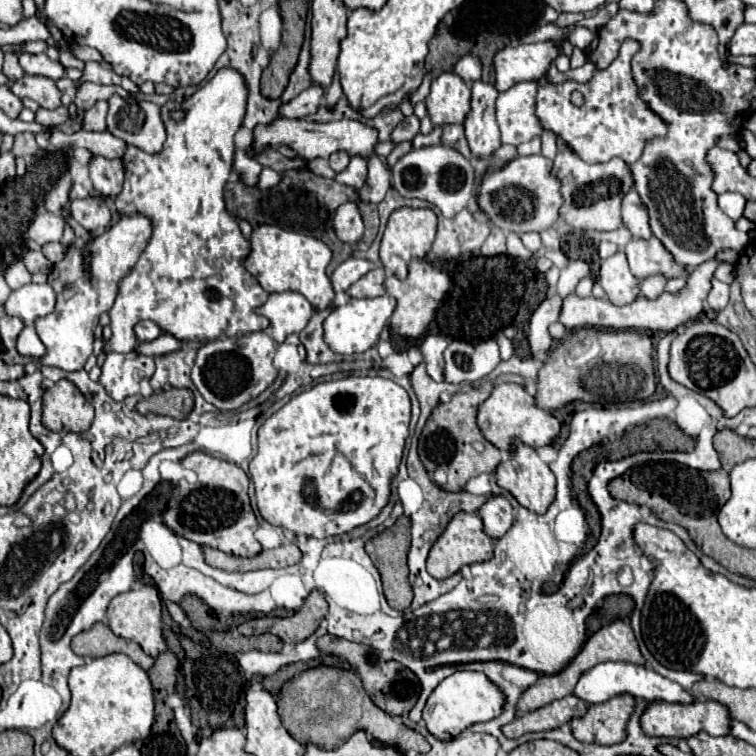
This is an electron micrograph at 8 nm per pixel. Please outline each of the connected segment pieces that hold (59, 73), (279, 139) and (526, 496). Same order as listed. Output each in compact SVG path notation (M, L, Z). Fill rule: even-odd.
M20 54L20 66L26 74L46 76L58 80L66 74L66 68L60 62L52 62L46 54Z
M278 118L270 122L270 126L256 126L254 128L254 150L266 150L266 146L290 146L298 156L306 160L314 158L328 158L332 152L344 150L350 156L370 156L376 144L376 130L364 126L362 122L354 120L338 120L338 122L308 122L308 120L290 120L290 118Z
M518 444L514 454L512 454L512 460L506 460L502 462L498 468L496 468L496 478L498 478L498 486L508 490L524 508L536 512L536 514L544 514L550 506L550 502L554 500L554 486L556 486L556 478L554 478L554 472L550 470L550 466L546 462L540 460L540 456L536 454L534 448L526 446L526 444Z

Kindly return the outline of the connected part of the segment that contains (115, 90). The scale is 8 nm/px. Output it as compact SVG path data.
M82 82L76 92L76 106L80 110L86 110L86 108L94 106L98 100L108 100L114 94L120 94L122 98L130 98L130 94L126 90L122 90L120 86L102 86L102 84L94 84L94 82Z

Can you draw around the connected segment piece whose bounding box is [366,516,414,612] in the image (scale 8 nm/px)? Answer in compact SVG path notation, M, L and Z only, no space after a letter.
M400 516L392 528L384 530L382 534L378 534L366 542L366 552L370 554L374 566L378 566L378 572L382 576L384 596L386 596L388 604L398 612L406 610L412 604L412 596L414 596L410 582L408 582L408 564L406 564L408 550L410 550L410 518L408 516Z

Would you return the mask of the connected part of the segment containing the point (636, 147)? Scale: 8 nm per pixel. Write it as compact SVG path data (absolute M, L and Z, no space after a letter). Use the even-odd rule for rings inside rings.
M626 38L620 46L618 58L606 68L596 70L590 82L578 84L574 80L566 80L562 84L542 84L536 96L536 116L544 130L552 130L558 138L566 142L566 146L576 152L584 162L598 164L608 162L610 158L622 158L632 164L642 156L646 142L654 138L666 136L666 122L642 102L638 94L638 84L632 76L632 56L640 50L638 42ZM574 90L584 94L584 104L574 106L570 96Z

